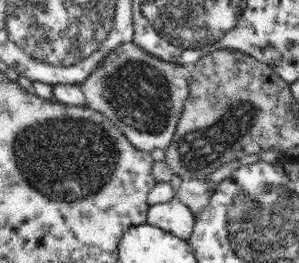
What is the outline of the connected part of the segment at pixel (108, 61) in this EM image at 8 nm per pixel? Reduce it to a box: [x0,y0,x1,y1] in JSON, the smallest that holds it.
[79,42,191,150]

